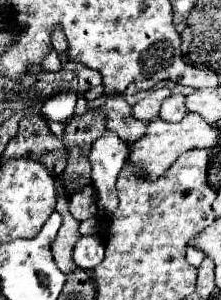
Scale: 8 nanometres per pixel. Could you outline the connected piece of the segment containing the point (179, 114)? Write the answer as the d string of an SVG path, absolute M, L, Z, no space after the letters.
M171 95L169 99L165 99L165 103L161 105L161 113L159 113L163 121L171 121L171 123L179 123L185 115L187 115L187 109L185 109L183 95Z

